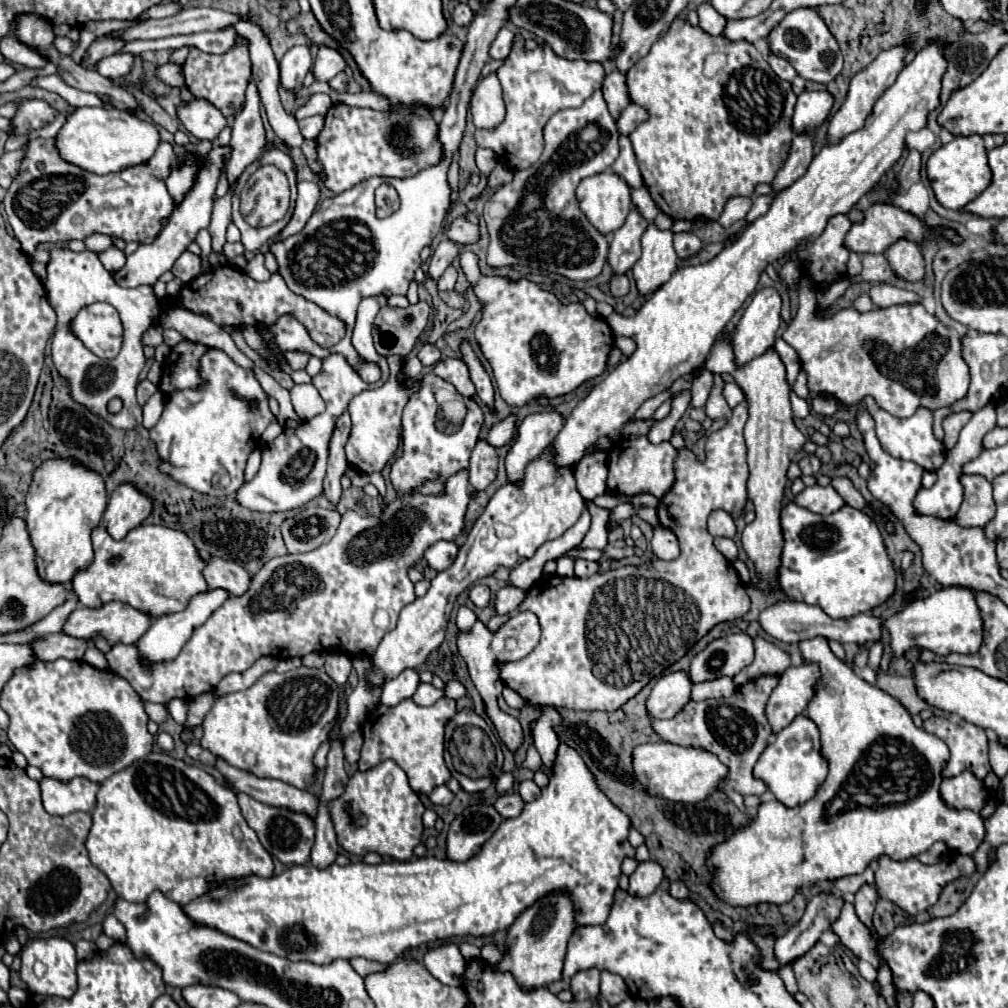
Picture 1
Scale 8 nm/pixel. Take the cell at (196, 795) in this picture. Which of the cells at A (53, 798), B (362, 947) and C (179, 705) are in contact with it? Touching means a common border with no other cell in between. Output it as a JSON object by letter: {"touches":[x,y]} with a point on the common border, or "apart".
{"A":{"touches":[96,798]},"B":{"touches":[245,878]},"C":"apart"}

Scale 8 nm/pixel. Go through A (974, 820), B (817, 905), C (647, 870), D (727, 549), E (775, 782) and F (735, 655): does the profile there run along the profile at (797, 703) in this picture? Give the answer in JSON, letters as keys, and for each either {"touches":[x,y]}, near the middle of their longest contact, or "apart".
{"A":{"touches":[815,684]},"B":"apart","C":"apart","D":"apart","E":{"touches":[789,723]},"F":"apart"}

